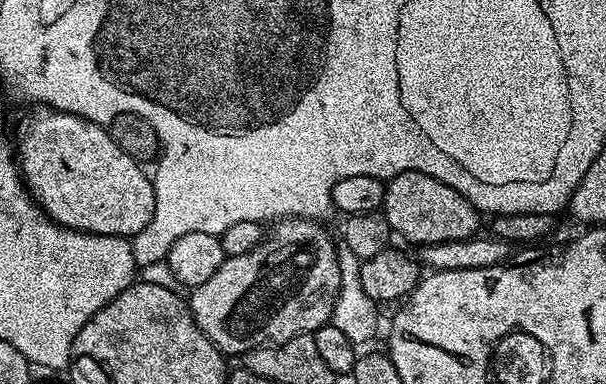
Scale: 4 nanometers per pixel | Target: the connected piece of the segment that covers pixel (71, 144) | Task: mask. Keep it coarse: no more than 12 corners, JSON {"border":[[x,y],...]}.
{"border":[[42,105],[17,162],[71,232],[141,233],[152,176],[104,124]]}

